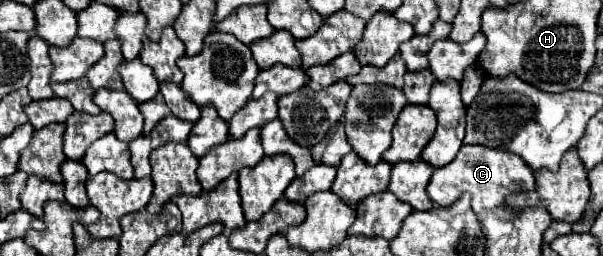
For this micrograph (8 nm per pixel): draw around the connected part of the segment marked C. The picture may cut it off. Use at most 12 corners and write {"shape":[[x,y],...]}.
{"shape":[[462,145],[434,169],[426,187],[438,207],[462,193],[472,209],[504,205],[534,191],[534,173],[518,157]]}

